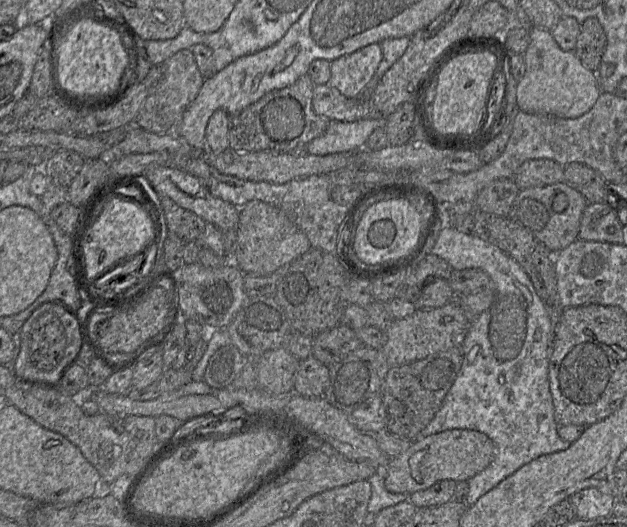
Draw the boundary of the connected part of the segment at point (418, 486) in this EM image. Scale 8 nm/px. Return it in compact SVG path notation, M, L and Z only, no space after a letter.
M451 429L412 441L410 447L383 466L384 486L396 494L408 494L427 489L442 480L468 481L483 471L495 455L495 446L482 432L470 429Z

